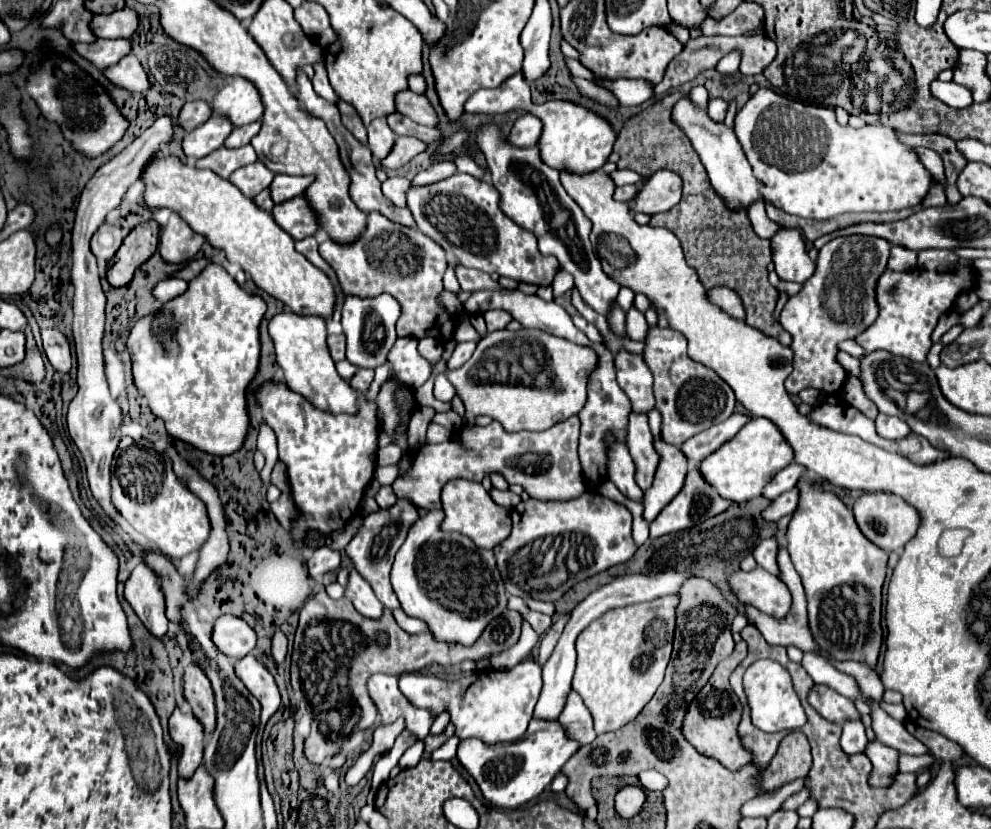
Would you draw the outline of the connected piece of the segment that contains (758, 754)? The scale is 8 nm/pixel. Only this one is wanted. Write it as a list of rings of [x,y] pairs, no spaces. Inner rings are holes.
[[[748,711],[742,713],[742,719],[738,723],[738,735],[740,741],[744,743],[744,749],[748,753],[752,753],[752,765],[758,769],[758,779],[760,773],[768,767],[768,761],[772,761],[772,757],[778,751],[780,741],[786,737],[786,733],[764,733],[758,727],[754,727],[748,719]]]

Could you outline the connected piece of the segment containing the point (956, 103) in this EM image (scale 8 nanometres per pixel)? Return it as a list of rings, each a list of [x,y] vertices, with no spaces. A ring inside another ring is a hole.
[[[936,79],[936,81],[930,85],[930,91],[932,91],[932,95],[934,95],[936,99],[940,99],[942,103],[946,103],[946,105],[950,105],[950,107],[954,107],[954,109],[964,109],[964,107],[972,105],[972,95],[970,95],[970,91],[968,91],[966,87],[960,87],[960,85],[954,83],[954,81],[944,83],[944,81],[938,81],[938,79]]]

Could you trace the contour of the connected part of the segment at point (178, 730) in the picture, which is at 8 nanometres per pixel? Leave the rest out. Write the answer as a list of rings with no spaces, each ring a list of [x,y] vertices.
[[[176,707],[170,715],[170,737],[180,745],[178,771],[182,777],[190,777],[202,763],[204,727],[192,713],[182,713]]]

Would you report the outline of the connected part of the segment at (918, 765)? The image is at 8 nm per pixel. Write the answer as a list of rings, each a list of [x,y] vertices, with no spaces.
[[[900,755],[898,771],[902,773],[920,773],[924,767],[932,765],[932,755]]]

